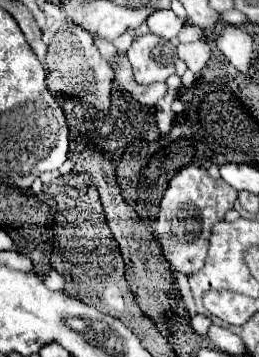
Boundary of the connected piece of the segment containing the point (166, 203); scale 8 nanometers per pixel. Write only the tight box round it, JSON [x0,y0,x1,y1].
[153,165,237,277]

